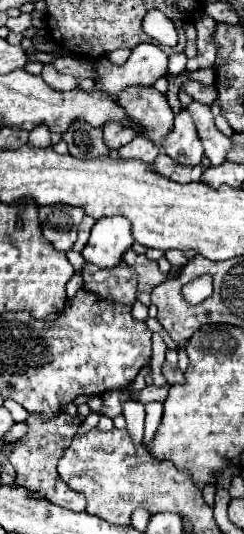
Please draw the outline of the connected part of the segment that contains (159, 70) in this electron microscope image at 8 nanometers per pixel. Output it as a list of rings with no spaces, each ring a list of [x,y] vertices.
[[[153,43],[137,45],[127,63],[115,65],[109,59],[95,63],[99,87],[103,93],[117,97],[127,87],[151,87],[167,73],[167,55]]]

